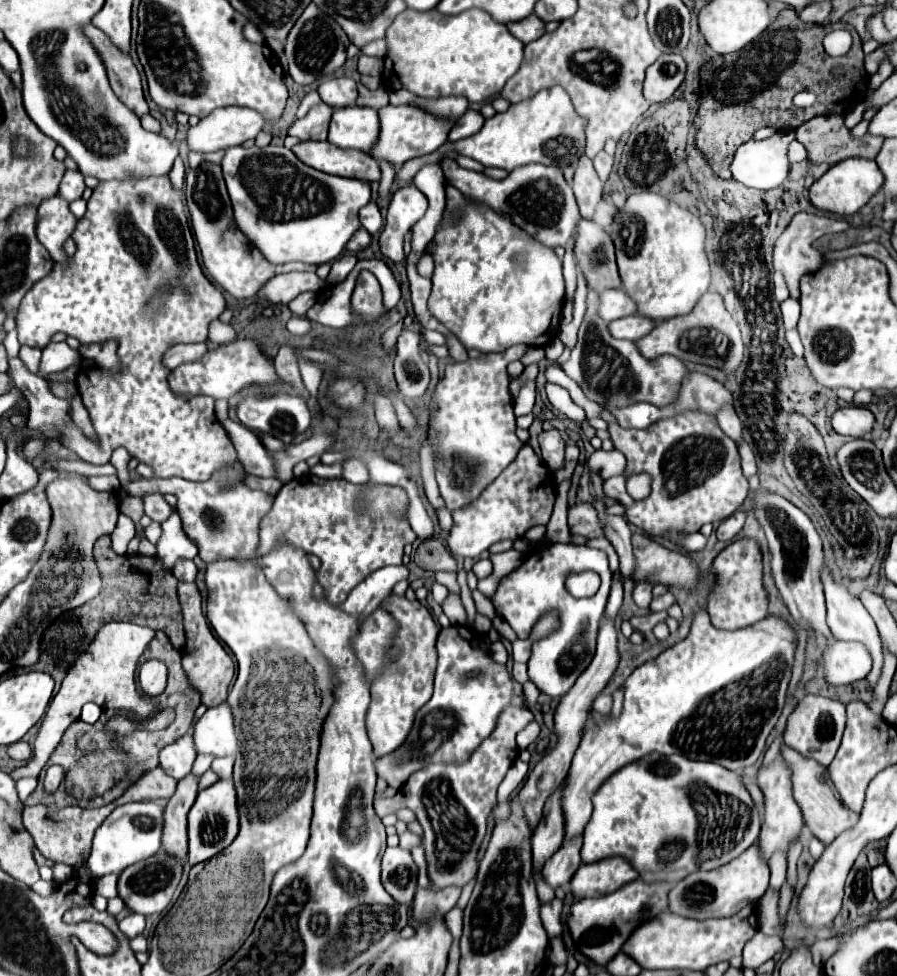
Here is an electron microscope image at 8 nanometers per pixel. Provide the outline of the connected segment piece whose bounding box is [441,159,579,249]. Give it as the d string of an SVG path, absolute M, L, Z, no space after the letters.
M441 159L441 167L445 167L447 183L457 187L465 199L477 205L485 205L495 213L507 217L513 225L527 231L545 247L551 247L551 249L565 247L565 243L569 241L573 227L579 219L579 209L575 203L575 195L569 183L563 179L563 173L559 167L545 167L541 163L533 163L533 165L513 169L509 177L503 181L491 179L483 173L463 169L453 159Z

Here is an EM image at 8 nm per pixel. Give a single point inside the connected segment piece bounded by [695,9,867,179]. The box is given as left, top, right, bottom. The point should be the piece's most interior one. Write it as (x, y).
(753, 88)

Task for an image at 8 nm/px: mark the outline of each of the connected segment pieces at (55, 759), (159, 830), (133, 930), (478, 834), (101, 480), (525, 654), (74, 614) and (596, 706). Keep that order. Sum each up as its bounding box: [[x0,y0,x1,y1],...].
[[47,723,91,769],[89,801,165,877],[119,913,145,939],[395,705,533,889],[89,477,119,491],[513,641,531,663],[31,535,185,687],[593,695,613,715]]

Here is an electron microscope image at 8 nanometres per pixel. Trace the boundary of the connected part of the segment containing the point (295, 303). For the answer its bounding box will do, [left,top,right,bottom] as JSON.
[289,291,317,317]

